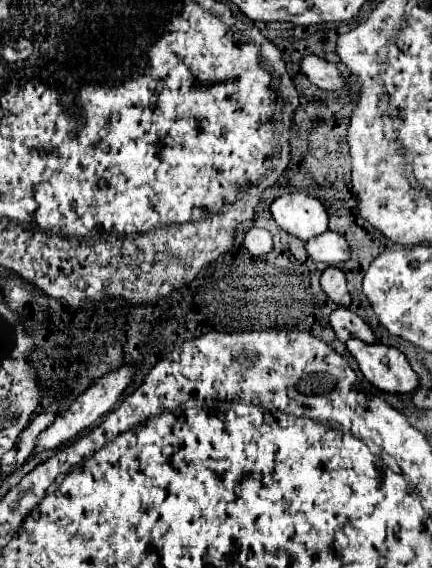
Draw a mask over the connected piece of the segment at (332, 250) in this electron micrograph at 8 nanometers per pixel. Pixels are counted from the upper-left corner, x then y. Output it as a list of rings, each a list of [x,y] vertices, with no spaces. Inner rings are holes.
[[[326,231],[318,237],[312,237],[306,241],[306,251],[314,261],[326,263],[326,265],[338,265],[350,259],[350,243],[346,237]]]

